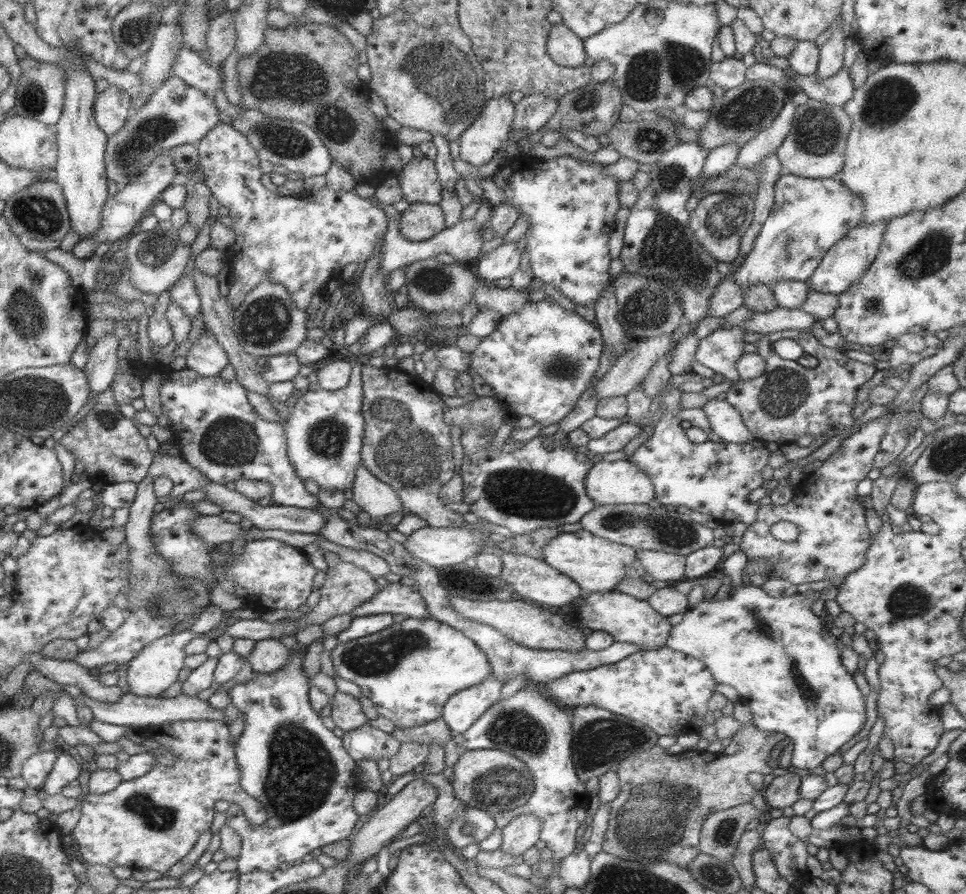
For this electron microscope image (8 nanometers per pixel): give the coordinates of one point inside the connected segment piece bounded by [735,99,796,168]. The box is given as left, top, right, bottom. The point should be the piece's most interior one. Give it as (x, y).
(766, 140)

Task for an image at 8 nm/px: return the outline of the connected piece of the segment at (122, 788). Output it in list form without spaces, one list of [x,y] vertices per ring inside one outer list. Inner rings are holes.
[[[179,720],[175,722],[165,723],[161,726],[151,726],[142,727],[141,730],[135,730],[137,734],[141,733],[143,738],[153,740],[160,744],[158,749],[151,751],[151,756],[153,756],[153,762],[155,762],[155,767],[149,771],[149,773],[142,775],[141,777],[135,778],[134,780],[122,781],[117,785],[114,790],[107,792],[105,794],[89,794],[81,801],[81,816],[79,821],[75,825],[75,828],[71,830],[70,836],[73,839],[74,848],[76,851],[76,856],[85,865],[89,864],[102,864],[112,869],[114,866],[127,866],[131,870],[137,870],[140,868],[146,868],[149,870],[156,870],[157,872],[167,872],[173,864],[176,864],[183,858],[187,856],[187,852],[195,846],[195,841],[199,838],[199,835],[207,830],[209,830],[211,822],[213,820],[213,806],[219,802],[219,800],[225,800],[226,803],[233,802],[237,804],[241,811],[243,811],[243,817],[247,819],[247,823],[253,826],[261,826],[266,822],[267,816],[263,806],[259,804],[255,799],[249,797],[241,788],[239,788],[239,767],[235,763],[235,743],[230,742],[230,736],[228,736],[227,725],[223,720]]]

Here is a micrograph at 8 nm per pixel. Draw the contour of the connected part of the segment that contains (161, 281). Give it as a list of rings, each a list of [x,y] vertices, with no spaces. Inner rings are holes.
[[[140,230],[139,234],[130,234],[124,250],[127,266],[129,266],[131,284],[141,293],[157,296],[161,292],[167,291],[173,285],[173,282],[176,282],[182,276],[181,273],[189,263],[191,248],[178,240],[175,246],[171,248],[169,258],[165,258],[157,268],[157,266],[147,266],[137,258],[141,242],[143,242],[143,234]]]

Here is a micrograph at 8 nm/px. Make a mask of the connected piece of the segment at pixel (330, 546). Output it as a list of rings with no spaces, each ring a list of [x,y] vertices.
[[[317,540],[315,542],[315,546],[321,551],[329,551],[331,553],[335,553],[340,560],[343,562],[351,563],[357,566],[357,568],[362,568],[367,574],[370,574],[374,579],[379,576],[385,576],[387,572],[389,572],[388,564],[382,558],[378,558],[375,554],[349,549],[345,547],[341,547],[335,545],[333,542],[329,540]]]

